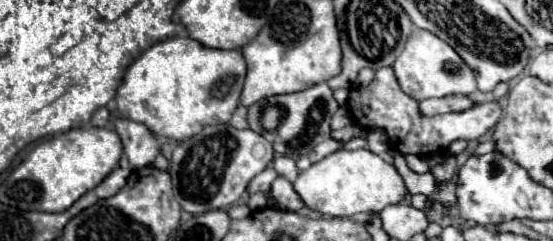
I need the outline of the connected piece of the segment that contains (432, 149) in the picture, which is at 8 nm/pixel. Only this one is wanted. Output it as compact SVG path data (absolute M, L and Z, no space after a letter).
M382 67L376 71L376 77L370 85L364 87L352 87L348 95L348 111L356 125L362 129L382 129L388 135L388 143L392 149L396 149L402 155L414 153L420 157L446 151L448 145L456 139L480 139L484 133L488 133L500 119L500 105L494 103L478 103L476 107L460 113L446 113L446 115L434 115L426 117L418 109L418 101L410 99L398 85L396 75L392 67Z

